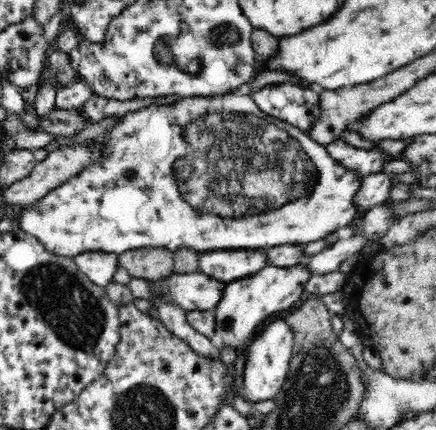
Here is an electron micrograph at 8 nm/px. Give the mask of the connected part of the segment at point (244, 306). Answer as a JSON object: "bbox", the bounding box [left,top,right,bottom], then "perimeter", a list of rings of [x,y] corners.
{"bbox":[210,258,312,354],"perimeter":[[[304,258],[301,263],[289,267],[263,266],[257,273],[225,283],[223,295],[214,311],[216,326],[210,340],[218,348],[233,347],[244,354],[246,345],[243,343],[249,337],[255,336],[255,327],[259,327],[267,319],[267,315],[293,307],[299,301],[301,293],[305,290],[305,283],[312,275],[308,268],[308,260]]]}

